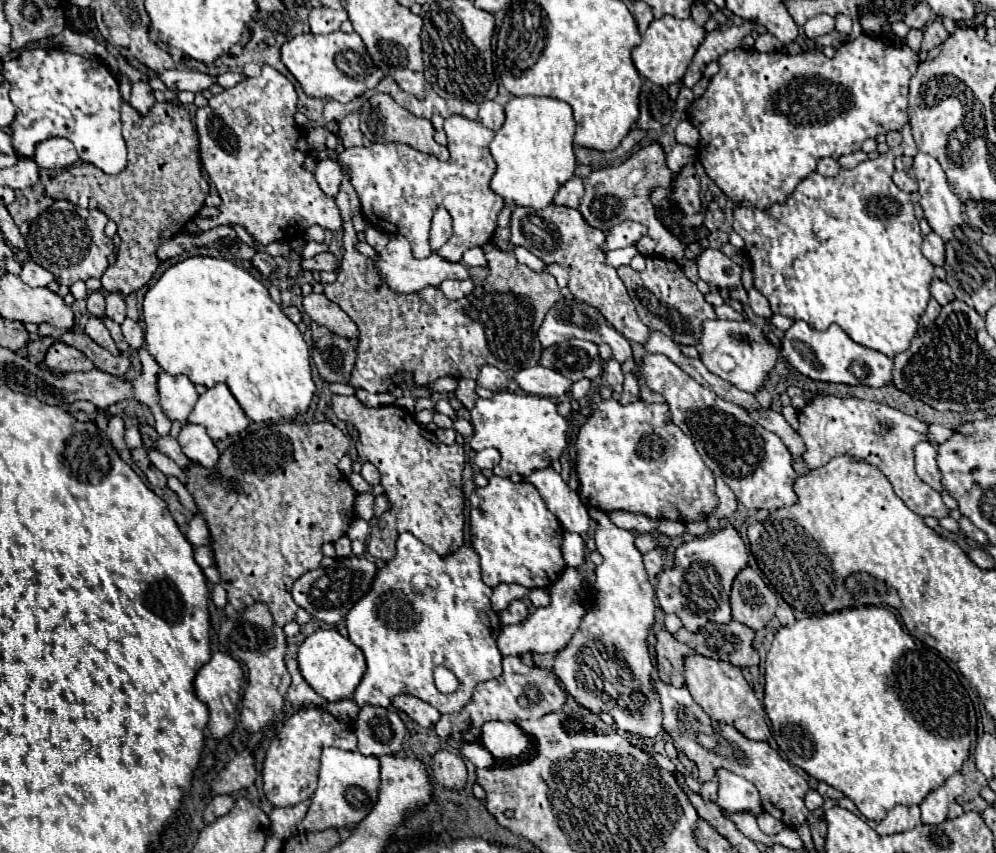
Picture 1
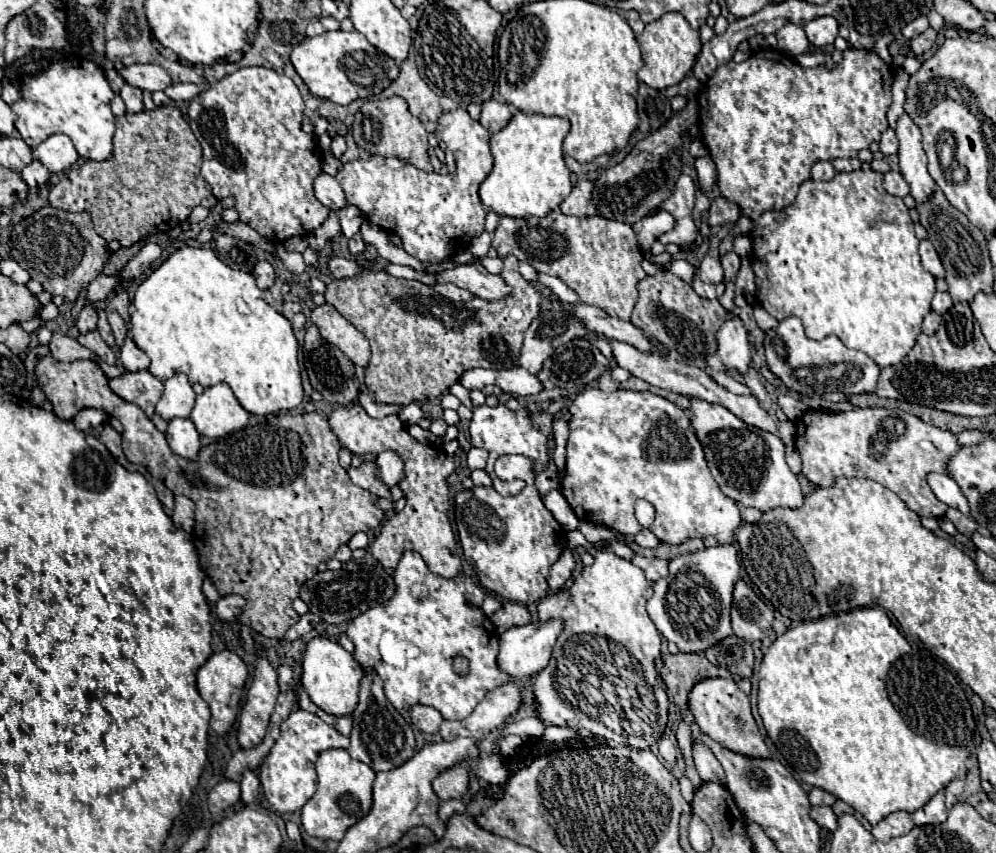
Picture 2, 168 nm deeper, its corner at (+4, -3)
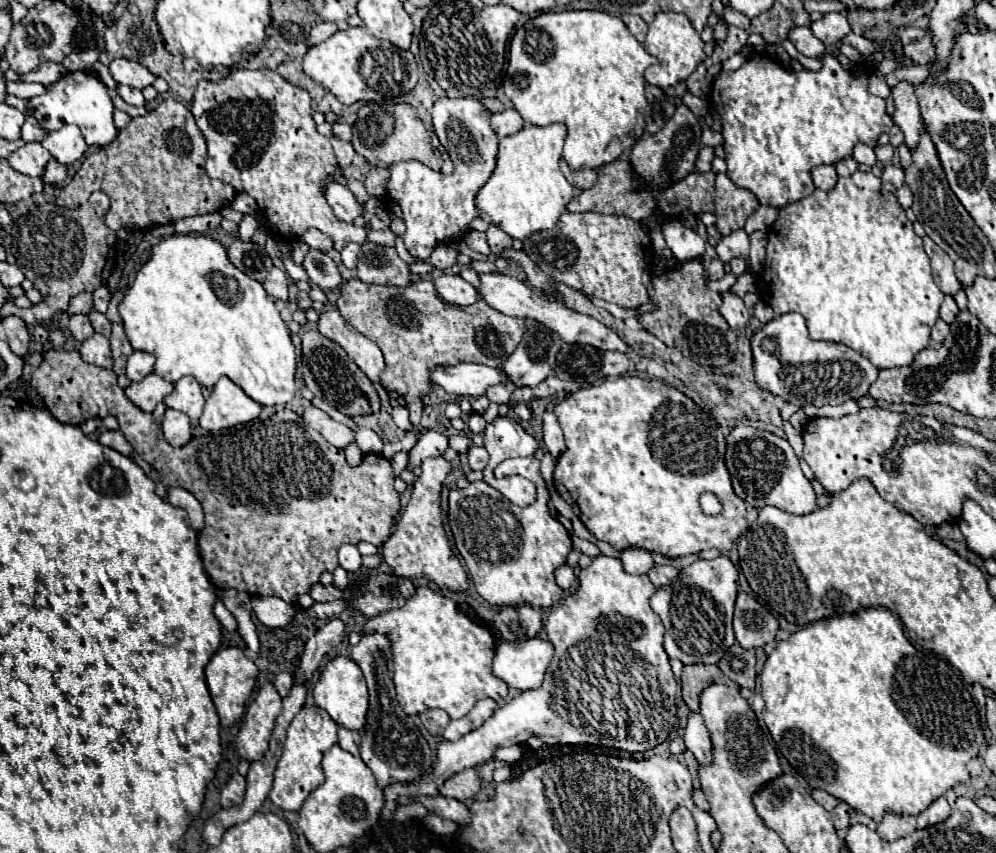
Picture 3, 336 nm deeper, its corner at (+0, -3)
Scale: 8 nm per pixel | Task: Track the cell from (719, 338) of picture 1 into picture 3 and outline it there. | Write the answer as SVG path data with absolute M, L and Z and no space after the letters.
M724 293L722 295L722 299L724 299L724 303L722 303L722 307L720 307L720 313L722 313L722 317L728 321L728 325L732 327L732 329L744 329L746 325L748 325L748 319L750 319L750 313L748 313L748 309L744 307L744 301L738 297L738 295L734 295L734 293Z

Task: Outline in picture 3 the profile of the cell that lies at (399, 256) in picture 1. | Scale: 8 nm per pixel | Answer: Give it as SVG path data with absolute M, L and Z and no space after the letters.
M492 273L492 275L480 275L482 287L478 289L480 297L494 309L502 311L504 315L514 315L514 317L522 317L522 319L534 319L540 325L552 329L554 333L558 333L558 337L564 343L578 343L578 345L592 345L604 351L622 351L626 353L630 347L612 331L608 329L604 323L600 323L598 319L584 315L584 313L576 313L572 309L568 309L564 303L560 301L552 301L548 297L538 295L536 291L532 291L530 287L526 287L522 281L508 277L508 275L500 275L500 273Z

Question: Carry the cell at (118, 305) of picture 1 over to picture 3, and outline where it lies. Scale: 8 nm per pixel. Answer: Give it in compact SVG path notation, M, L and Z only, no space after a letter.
M114 323L112 325L112 335L110 335L110 347L112 347L112 355L114 355L114 367L112 371L116 375L122 375L124 373L124 365L126 365L126 359L132 355L132 345L130 341L126 339L126 333L124 333L124 327L120 323Z

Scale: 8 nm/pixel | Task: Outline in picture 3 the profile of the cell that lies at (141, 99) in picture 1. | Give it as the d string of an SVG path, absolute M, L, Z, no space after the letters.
M118 85L116 91L118 91L118 95L120 95L128 105L136 105L136 107L142 107L142 105L144 105L144 97L142 97L142 91L140 91L140 89L126 87L126 85Z

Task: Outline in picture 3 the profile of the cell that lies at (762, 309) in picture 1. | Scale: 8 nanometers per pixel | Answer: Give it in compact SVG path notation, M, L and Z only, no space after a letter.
M744 229L732 231L730 235L722 237L720 243L716 245L716 253L724 263L735 257L748 261L748 249L750 249L750 239Z

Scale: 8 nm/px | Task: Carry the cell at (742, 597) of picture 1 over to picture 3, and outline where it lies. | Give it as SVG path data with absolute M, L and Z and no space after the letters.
M738 593L734 611L734 635L740 647L756 649L775 641L779 624L756 599Z

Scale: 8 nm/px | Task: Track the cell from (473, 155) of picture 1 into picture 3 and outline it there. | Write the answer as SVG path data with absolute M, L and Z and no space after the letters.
M442 97L438 103L434 103L430 115L434 119L438 139L454 163L454 171L444 175L440 171L424 169L424 165L418 161L408 161L392 165L388 181L390 199L404 211L404 223L408 227L408 251L420 259L428 259L436 245L454 243L468 235L470 221L478 217L474 197L490 179L496 167L498 151L498 137L490 127L492 113L478 99Z

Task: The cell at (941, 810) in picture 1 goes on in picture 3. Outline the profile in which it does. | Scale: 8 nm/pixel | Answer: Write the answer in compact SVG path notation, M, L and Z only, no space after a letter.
M938 797L926 811L922 811L918 815L918 829L924 829L924 827L930 827L930 825L936 825L944 819L950 817L950 805L944 797Z

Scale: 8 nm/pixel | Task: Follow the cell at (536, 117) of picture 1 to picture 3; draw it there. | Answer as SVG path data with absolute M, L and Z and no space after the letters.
M560 123L548 127L524 125L516 135L504 137L498 149L498 163L492 177L476 195L476 207L504 233L528 239L532 233L554 229L558 217L566 211L574 187L560 171L566 127Z

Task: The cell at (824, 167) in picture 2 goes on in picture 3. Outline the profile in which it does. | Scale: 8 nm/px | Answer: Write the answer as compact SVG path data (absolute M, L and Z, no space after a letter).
M818 165L818 167L814 167L812 181L814 181L814 185L818 189L830 191L836 185L836 181L838 181L838 175L836 175L834 165Z

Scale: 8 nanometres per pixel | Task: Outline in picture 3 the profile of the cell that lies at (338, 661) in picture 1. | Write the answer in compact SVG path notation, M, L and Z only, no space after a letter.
M334 657L320 673L318 681L314 683L314 701L320 709L324 709L340 727L346 727L350 731L362 731L366 725L366 713L368 713L368 689L366 679L360 671L360 667L348 659L348 657Z

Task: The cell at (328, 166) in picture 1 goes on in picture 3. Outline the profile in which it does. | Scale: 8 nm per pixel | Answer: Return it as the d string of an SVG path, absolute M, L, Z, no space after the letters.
M330 183L326 189L326 199L340 221L352 223L358 215L362 215L362 205L356 201L354 193L346 185Z

